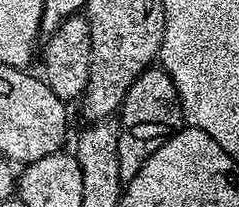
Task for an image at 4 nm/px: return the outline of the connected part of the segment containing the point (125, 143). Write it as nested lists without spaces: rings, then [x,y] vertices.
[[[149,67],[130,87],[124,104],[118,110],[118,175],[127,183],[142,171],[142,163],[173,137],[179,129],[185,128],[184,110],[180,108],[180,96],[172,86],[172,80],[163,67]]]

